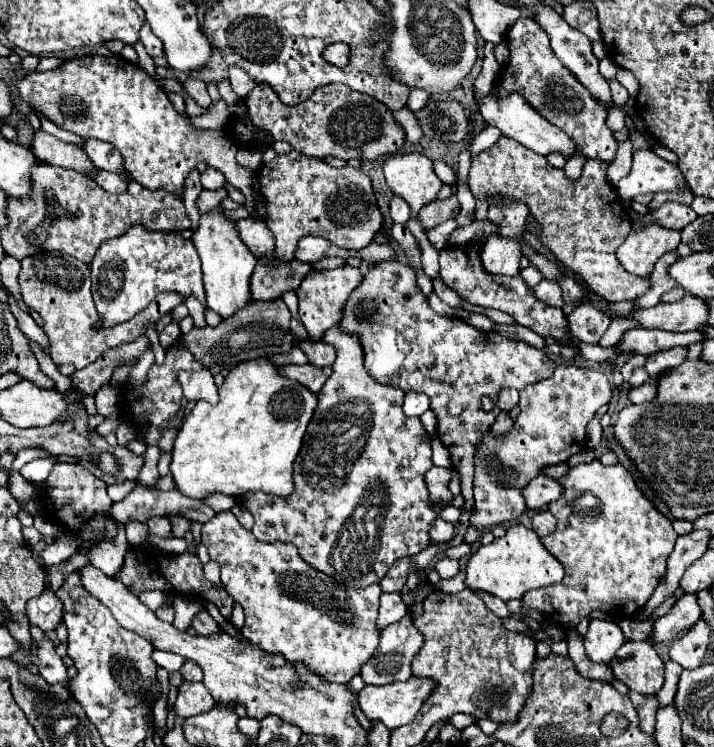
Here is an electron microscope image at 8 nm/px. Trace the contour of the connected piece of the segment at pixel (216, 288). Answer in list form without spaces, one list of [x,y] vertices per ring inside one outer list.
[[[218,204],[214,210],[200,214],[200,222],[192,236],[192,242],[202,260],[206,308],[218,312],[222,318],[228,318],[250,302],[250,276],[256,266],[256,258],[240,240],[236,220],[230,220],[222,210],[224,208]]]

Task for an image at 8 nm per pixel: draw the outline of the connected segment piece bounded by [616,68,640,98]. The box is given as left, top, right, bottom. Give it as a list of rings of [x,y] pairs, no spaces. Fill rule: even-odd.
[[[618,68],[618,82],[628,90],[628,94],[630,94],[630,98],[636,98],[636,94],[638,94],[638,90],[640,90],[640,84],[638,84],[638,80],[634,78],[634,74],[630,74],[626,68]]]

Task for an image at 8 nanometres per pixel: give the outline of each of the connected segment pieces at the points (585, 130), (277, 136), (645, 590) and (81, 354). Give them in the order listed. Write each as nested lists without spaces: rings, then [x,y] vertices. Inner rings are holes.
[[[518,18],[508,30],[510,38],[510,62],[500,74],[500,82],[494,88],[496,96],[506,96],[510,92],[522,94],[546,120],[556,124],[562,132],[574,140],[578,150],[586,158],[600,158],[612,162],[616,156],[618,142],[610,128],[606,126],[606,106],[598,104],[590,92],[566,70],[554,52],[550,50],[550,40],[546,32],[532,18]]]
[[[256,84],[252,94],[246,98],[246,106],[246,118],[240,118],[230,126],[234,132],[232,136],[242,144],[254,144],[258,130],[268,130],[274,140],[284,140],[306,156],[376,160],[380,156],[400,152],[406,142],[406,132],[402,124],[394,120],[394,112],[388,106],[382,106],[376,98],[356,92],[344,84],[320,86],[310,100],[296,106],[284,104],[266,84]]]
[[[594,460],[570,468],[558,482],[564,486],[564,494],[548,506],[558,526],[542,538],[542,544],[562,562],[566,576],[558,586],[526,592],[520,600],[522,608],[538,610],[560,626],[578,626],[594,610],[610,616],[632,616],[646,606],[654,588],[666,576],[666,558],[678,538],[672,520],[658,512],[622,464],[604,466]],[[586,492],[600,502],[586,502]]]
[[[38,252],[32,256],[26,256],[22,260],[22,270],[18,276],[22,300],[28,308],[36,310],[44,320],[44,332],[50,338],[50,358],[56,366],[72,364],[76,370],[82,370],[84,366],[90,366],[96,362],[96,358],[112,346],[118,346],[122,342],[134,342],[144,334],[144,330],[150,324],[156,324],[164,314],[168,314],[172,308],[178,306],[182,300],[178,294],[160,294],[142,314],[134,316],[128,322],[122,322],[122,326],[114,328],[98,328],[98,312],[90,294],[90,268],[68,254],[50,254],[50,252]]]

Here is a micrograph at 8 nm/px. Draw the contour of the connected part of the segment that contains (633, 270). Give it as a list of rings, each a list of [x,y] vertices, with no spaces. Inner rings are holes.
[[[630,210],[629,216],[632,218],[632,230],[616,254],[630,274],[648,276],[660,256],[678,248],[680,232],[664,230],[656,222],[646,226],[642,222],[644,216],[633,210]]]

